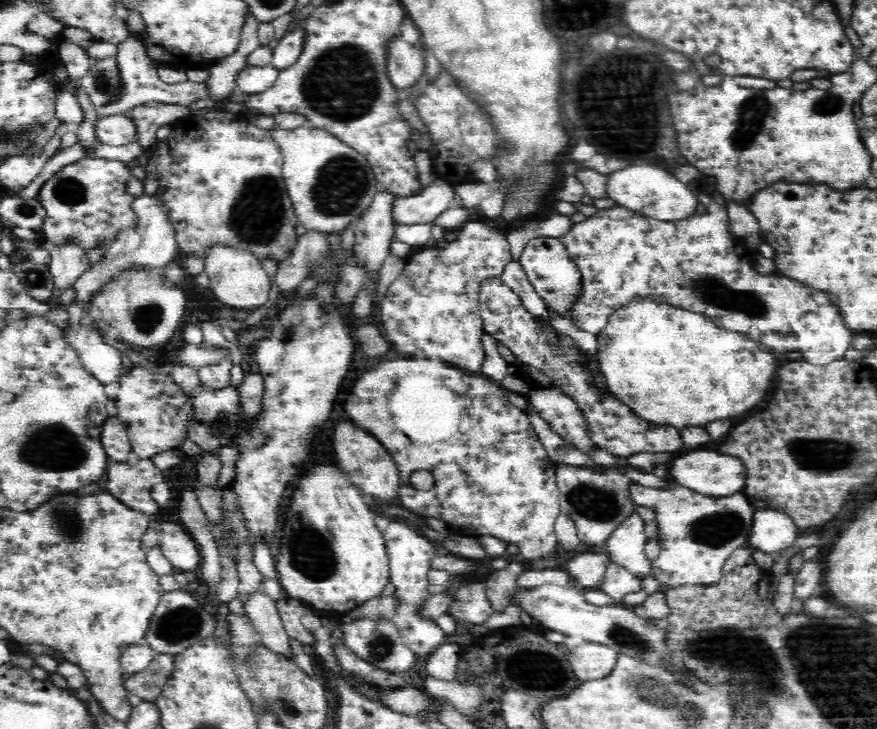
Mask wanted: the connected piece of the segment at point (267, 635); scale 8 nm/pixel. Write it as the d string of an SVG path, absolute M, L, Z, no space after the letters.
M264 590L255 593L244 603L246 615L254 625L257 637L265 647L274 652L279 652L289 660L293 660L290 648L290 637L284 628L276 603L264 593Z

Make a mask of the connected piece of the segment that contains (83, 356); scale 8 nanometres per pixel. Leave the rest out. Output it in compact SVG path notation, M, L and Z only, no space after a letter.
M82 326L76 332L72 347L80 355L81 363L96 376L100 382L118 382L122 374L122 354L102 339L97 328Z

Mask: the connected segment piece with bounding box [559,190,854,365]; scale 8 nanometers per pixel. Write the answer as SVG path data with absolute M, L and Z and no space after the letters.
M709 190L703 200L706 206L704 214L672 223L635 213L620 205L598 210L593 217L572 223L569 231L559 239L563 241L567 255L579 268L583 280L581 295L571 310L576 327L596 335L605 328L608 316L612 316L616 308L650 296L651 300L667 301L684 310L696 311L712 319L718 328L726 328L730 332L738 330L741 335L748 335L748 338L764 344L768 349L802 352L802 360L812 364L827 365L844 358L854 332L843 323L842 309L835 307L831 296L798 280L766 272L747 247L733 236L724 197Z

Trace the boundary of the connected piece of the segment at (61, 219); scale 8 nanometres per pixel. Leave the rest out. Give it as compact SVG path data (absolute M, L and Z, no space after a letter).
M85 157L78 162L67 164L62 170L56 172L52 178L44 182L44 186L42 186L38 195L41 205L46 211L40 236L54 246L71 242L86 253L94 250L96 246L110 248L112 242L116 240L118 232L136 226L136 211L132 209L135 196L128 193L126 184L130 178L132 178L132 173L128 171L128 165L118 160Z

